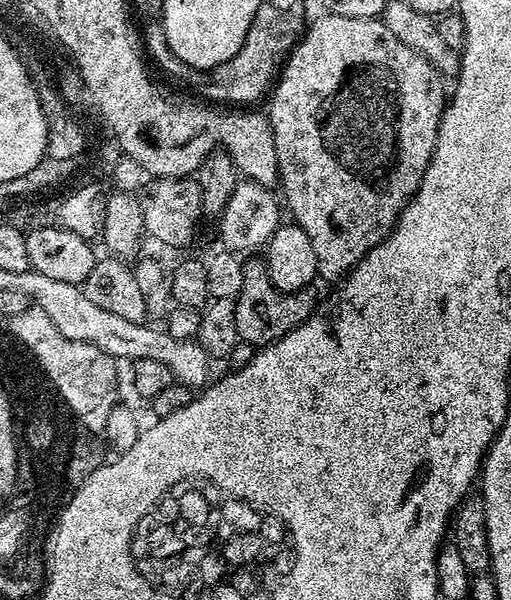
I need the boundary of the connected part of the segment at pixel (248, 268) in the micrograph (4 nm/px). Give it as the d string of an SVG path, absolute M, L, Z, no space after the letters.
M256 256L249 257L244 262L242 272L242 288L240 295L236 297L236 311L234 320L238 324L238 336L241 342L248 342L257 348L268 346L271 342L277 342L286 332L298 328L307 318L313 317L316 311L315 289L305 288L294 292L282 292L274 288L274 284L268 275L267 265L260 262Z

